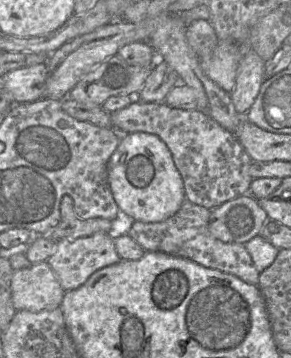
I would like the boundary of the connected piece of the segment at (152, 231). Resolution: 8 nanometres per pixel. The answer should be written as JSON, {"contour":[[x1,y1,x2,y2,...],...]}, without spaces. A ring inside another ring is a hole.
{"contour":[[185,200,179,211,165,221,157,223,134,222,128,236,135,240,145,252,165,253,185,258,204,267,232,274,246,283,258,285,260,273,244,245,224,243,214,238,208,228,210,215,210,209]]}

